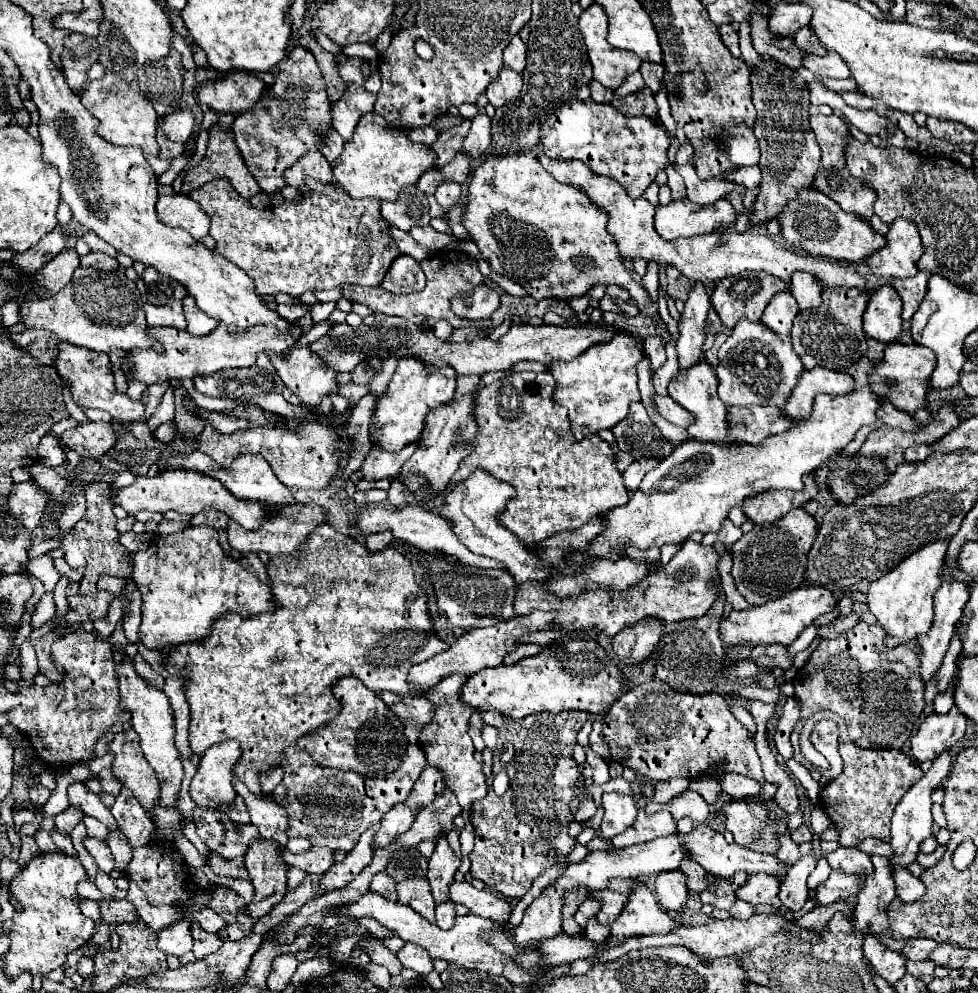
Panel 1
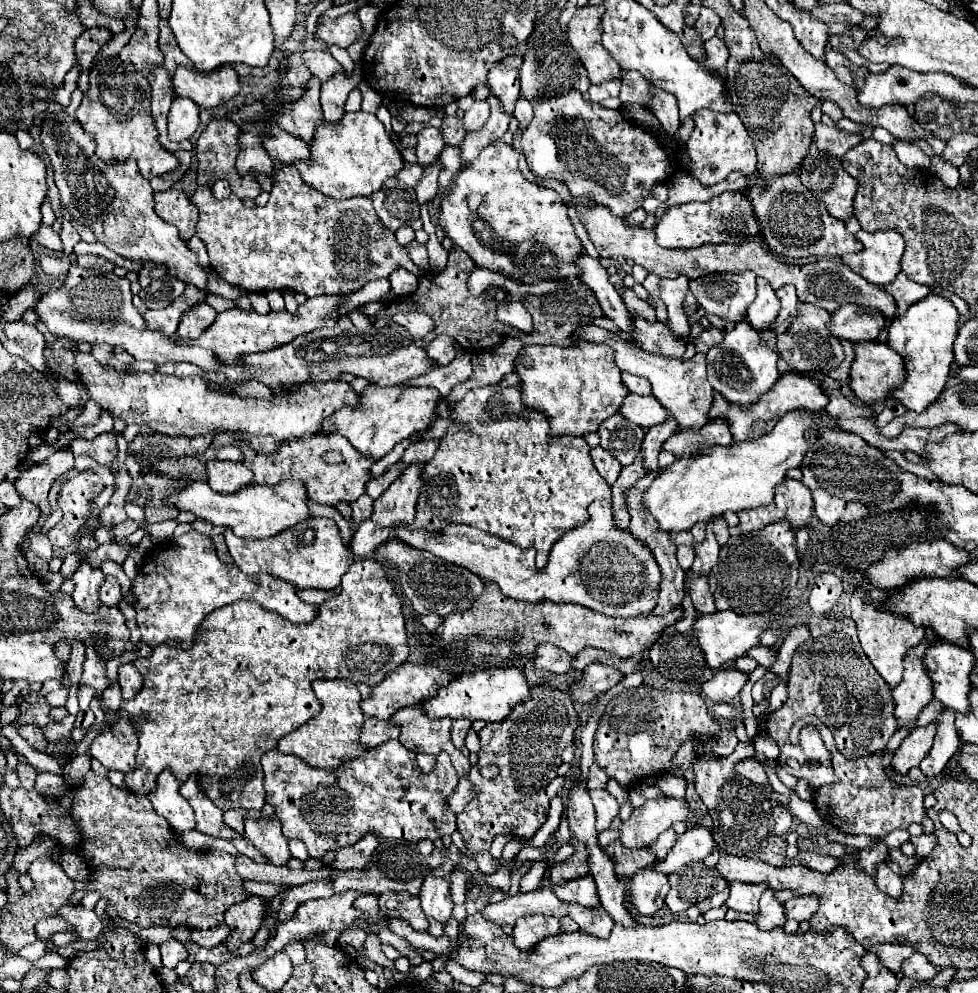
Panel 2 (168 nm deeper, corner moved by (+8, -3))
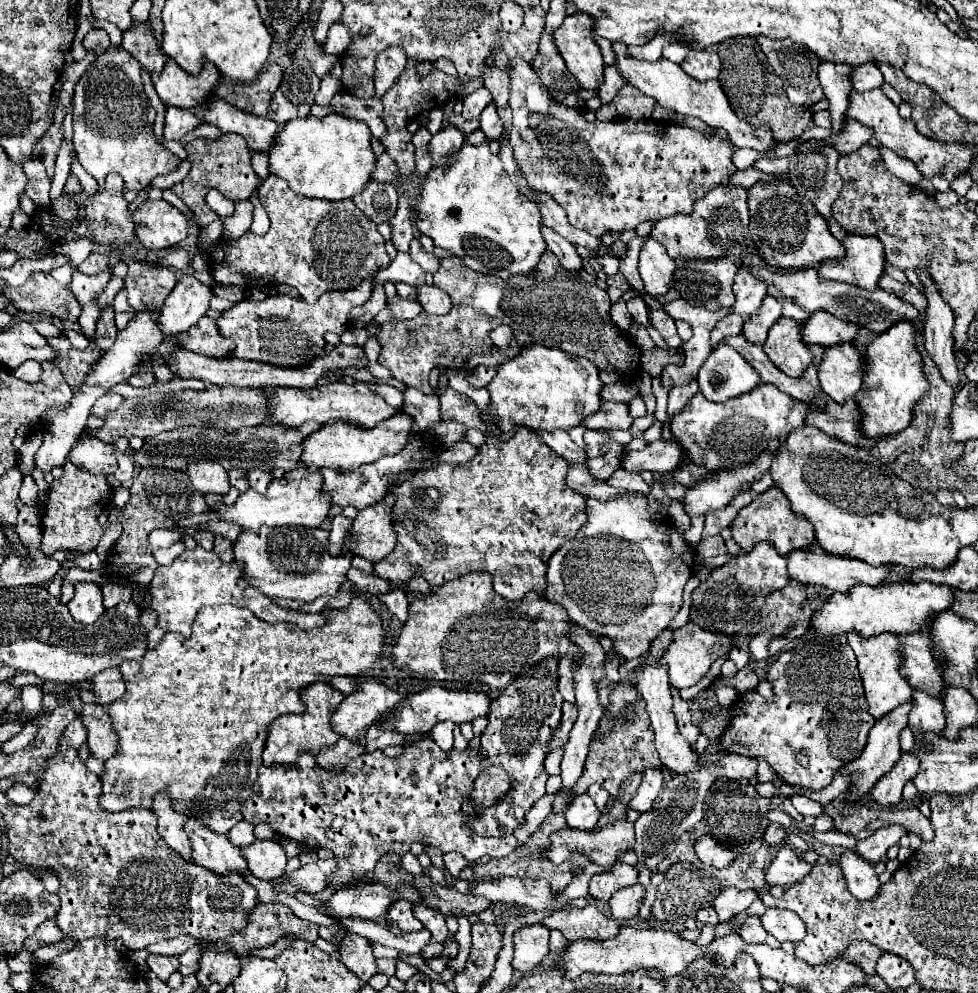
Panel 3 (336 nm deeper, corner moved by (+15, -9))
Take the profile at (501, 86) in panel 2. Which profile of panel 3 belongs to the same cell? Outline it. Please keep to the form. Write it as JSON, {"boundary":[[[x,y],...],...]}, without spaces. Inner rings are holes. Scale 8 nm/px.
{"boundary":[[[488,106],[482,114],[480,114],[480,130],[484,132],[486,140],[488,142],[494,142],[494,140],[500,140],[504,136],[504,126],[502,126],[502,120],[496,112],[496,106]]]}

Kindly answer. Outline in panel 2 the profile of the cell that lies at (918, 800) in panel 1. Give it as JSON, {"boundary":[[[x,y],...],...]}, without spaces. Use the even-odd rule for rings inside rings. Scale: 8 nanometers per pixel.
{"boundary":[[[945,710],[943,714],[937,716],[937,734],[935,734],[935,744],[929,750],[927,758],[919,764],[921,772],[927,778],[935,778],[943,772],[945,764],[951,760],[951,756],[959,748],[959,734],[955,728],[955,712]]]}

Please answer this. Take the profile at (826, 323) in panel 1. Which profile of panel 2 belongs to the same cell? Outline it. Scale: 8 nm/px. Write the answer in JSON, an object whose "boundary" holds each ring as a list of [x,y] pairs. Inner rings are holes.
{"boundary":[[[801,302],[799,312],[797,312],[795,320],[791,322],[791,326],[783,334],[777,336],[777,350],[779,350],[781,358],[801,374],[805,374],[805,372],[825,374],[829,370],[839,368],[839,364],[845,360],[845,352],[843,352],[841,340],[831,334],[829,322],[831,322],[831,312],[825,312],[823,308],[819,308],[815,304]]]}

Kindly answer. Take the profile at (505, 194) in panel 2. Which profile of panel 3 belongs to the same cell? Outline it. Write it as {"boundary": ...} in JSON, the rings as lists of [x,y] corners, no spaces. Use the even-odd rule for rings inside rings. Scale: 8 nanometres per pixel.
{"boundary":[[[464,142],[446,170],[434,166],[422,184],[420,200],[414,208],[418,212],[418,230],[430,236],[434,246],[450,250],[462,258],[466,266],[484,274],[504,280],[514,274],[532,276],[532,270],[546,250],[540,234],[538,206],[516,190],[488,142],[476,146]]]}

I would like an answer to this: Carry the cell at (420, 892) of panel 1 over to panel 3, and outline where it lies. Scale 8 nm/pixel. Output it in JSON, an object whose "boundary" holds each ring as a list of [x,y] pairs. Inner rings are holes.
{"boundary":[[[394,902],[388,912],[386,912],[386,922],[388,922],[388,928],[392,932],[400,932],[400,934],[408,934],[408,932],[416,932],[422,926],[420,920],[414,918],[412,914],[412,902]]]}

